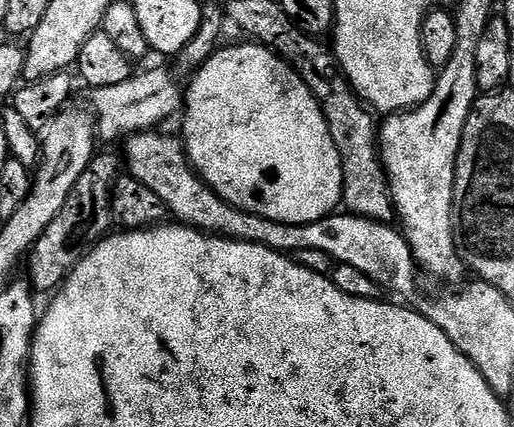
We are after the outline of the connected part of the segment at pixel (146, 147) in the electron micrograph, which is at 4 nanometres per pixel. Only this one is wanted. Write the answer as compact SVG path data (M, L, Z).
M146 131L132 134L124 142L124 160L128 172L139 183L151 187L159 199L163 199L166 210L173 213L178 222L192 225L203 233L219 237L233 237L236 241L259 243L271 247L276 253L294 255L299 251L325 251L334 258L336 264L355 267L369 276L382 290L398 293L401 297L413 297L417 293L419 266L413 257L409 241L400 228L383 221L372 221L358 217L348 211L338 211L332 217L324 217L306 225L288 225L278 221L268 221L228 205L204 179L193 169L185 153L185 142L180 136L172 137L161 131Z

